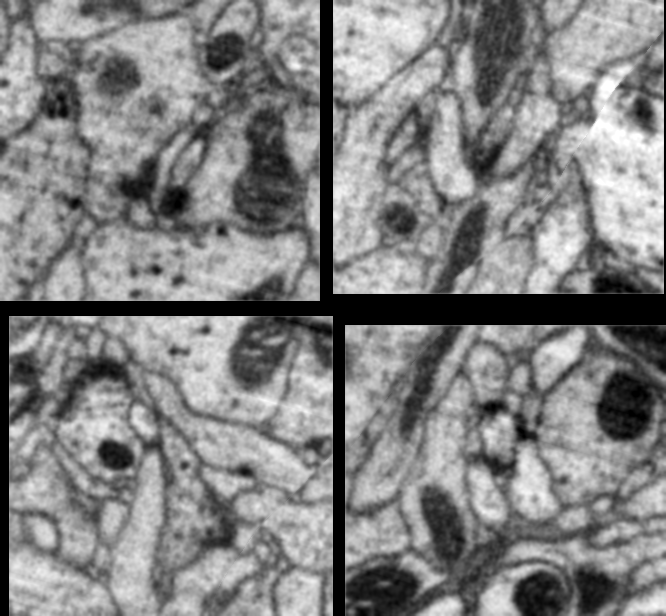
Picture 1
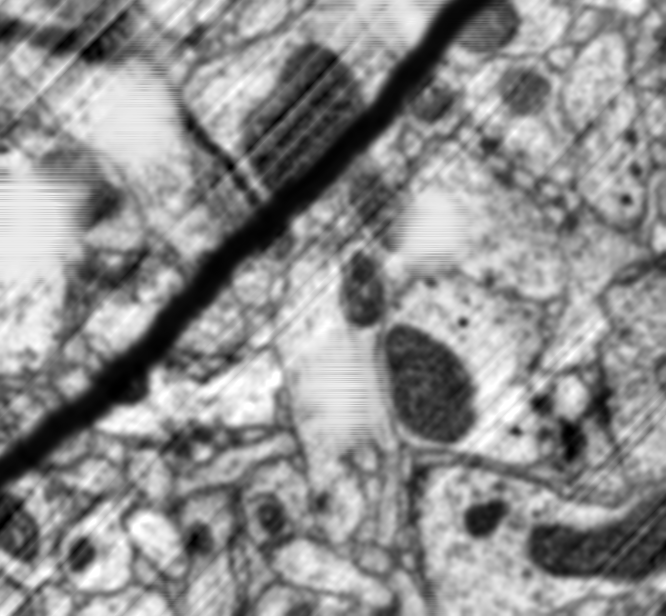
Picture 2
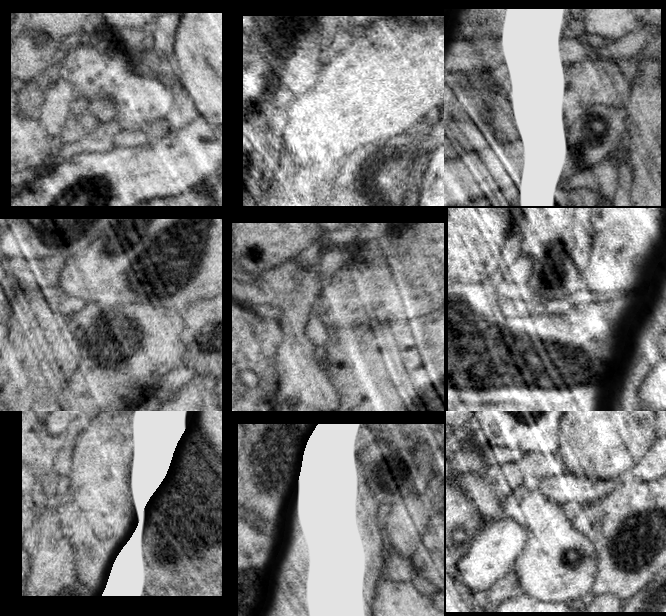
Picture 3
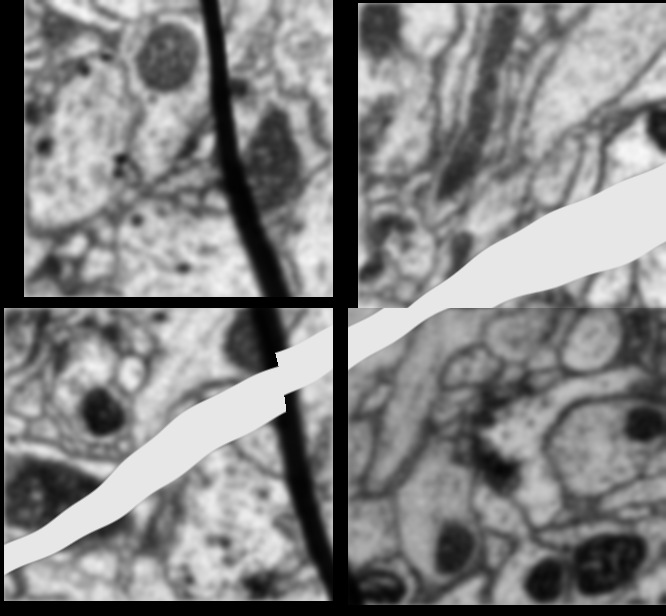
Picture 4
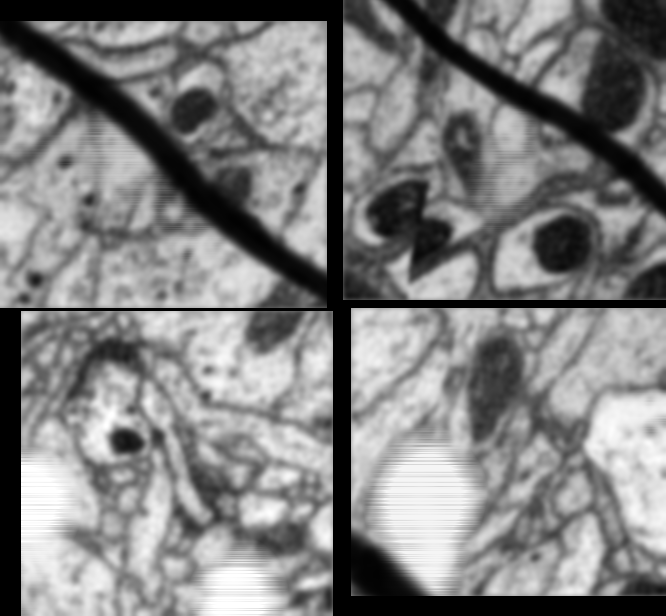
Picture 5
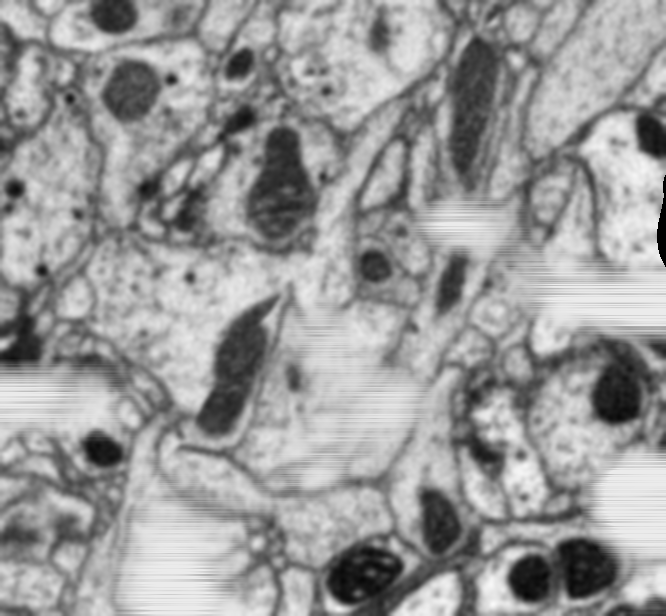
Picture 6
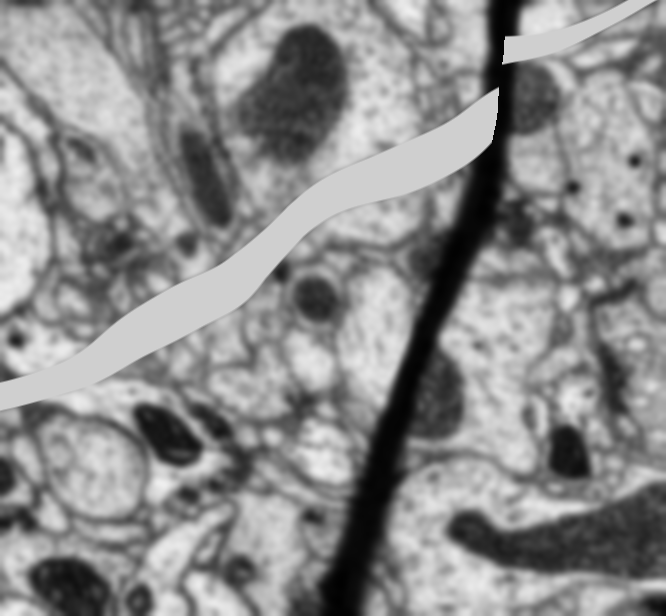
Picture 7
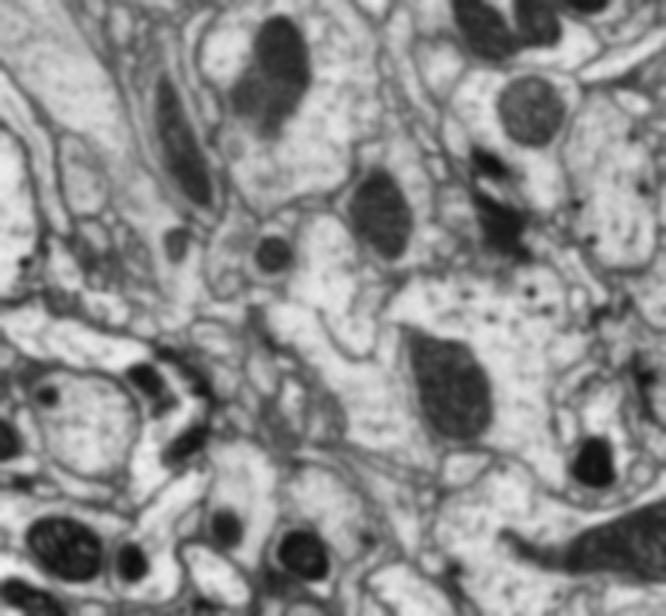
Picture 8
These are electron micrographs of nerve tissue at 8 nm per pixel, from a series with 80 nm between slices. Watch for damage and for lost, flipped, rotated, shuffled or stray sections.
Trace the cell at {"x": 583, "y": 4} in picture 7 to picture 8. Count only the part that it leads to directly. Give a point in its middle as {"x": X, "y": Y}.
{"x": 644, "y": 17}

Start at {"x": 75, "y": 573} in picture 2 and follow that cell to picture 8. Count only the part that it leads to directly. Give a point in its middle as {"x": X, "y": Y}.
{"x": 144, "y": 569}

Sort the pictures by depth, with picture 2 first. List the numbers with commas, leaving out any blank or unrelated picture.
2, 3, 7, 8, 4, 6, 1, 5

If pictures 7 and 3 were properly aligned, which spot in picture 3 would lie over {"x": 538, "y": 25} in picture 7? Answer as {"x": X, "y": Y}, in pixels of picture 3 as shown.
{"x": 93, "y": 284}

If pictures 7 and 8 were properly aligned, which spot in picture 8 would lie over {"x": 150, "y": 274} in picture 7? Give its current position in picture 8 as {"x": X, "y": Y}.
{"x": 133, "y": 271}

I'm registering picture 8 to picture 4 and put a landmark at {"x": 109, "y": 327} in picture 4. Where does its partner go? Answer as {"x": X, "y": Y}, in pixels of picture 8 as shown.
{"x": 584, "y": 383}

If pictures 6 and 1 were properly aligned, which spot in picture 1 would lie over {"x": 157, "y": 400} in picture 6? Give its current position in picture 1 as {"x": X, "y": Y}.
{"x": 167, "y": 405}

